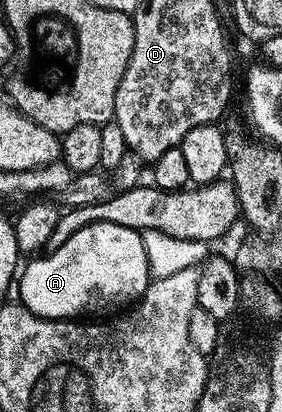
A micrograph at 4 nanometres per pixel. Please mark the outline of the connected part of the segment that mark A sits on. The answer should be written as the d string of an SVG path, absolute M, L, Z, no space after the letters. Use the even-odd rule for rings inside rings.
M113 223L90 224L73 233L56 251L28 263L17 279L18 298L46 319L75 319L86 316L86 311L111 313L126 308L142 297L153 278L142 234Z

